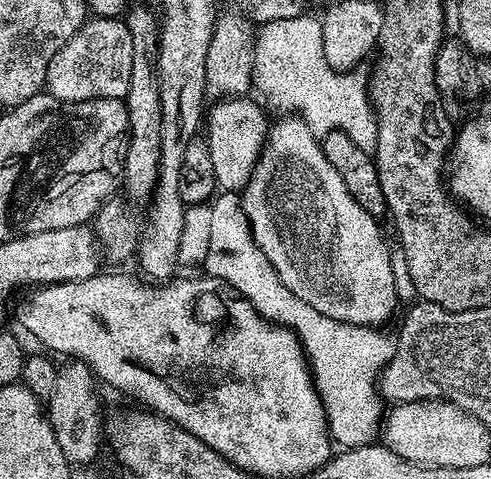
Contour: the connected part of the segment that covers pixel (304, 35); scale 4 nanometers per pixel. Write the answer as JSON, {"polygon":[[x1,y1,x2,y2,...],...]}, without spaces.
{"polygon":[[318,16,264,21,255,33,252,82,256,90,259,88,258,96,268,106,283,109,279,111,294,111,320,139,329,131,340,129,361,151,374,154,377,119,371,106,369,77,363,72,362,68,344,71,329,67,323,46,323,22]]}

